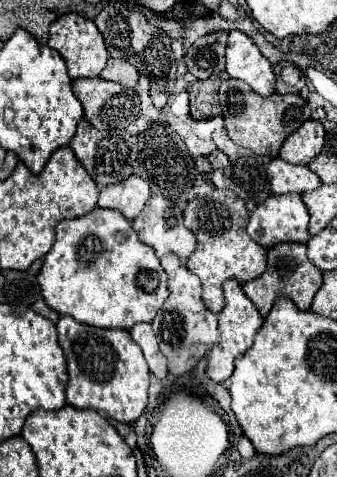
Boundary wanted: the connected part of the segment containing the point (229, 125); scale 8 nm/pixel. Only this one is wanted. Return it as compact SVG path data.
M226 79L220 85L220 105L224 107L224 123L228 137L256 155L268 155L278 157L278 151L284 143L284 139L294 133L304 121L310 119L310 107L300 95L272 95L272 97L260 97L258 93L250 91L246 93L246 83L236 79Z

